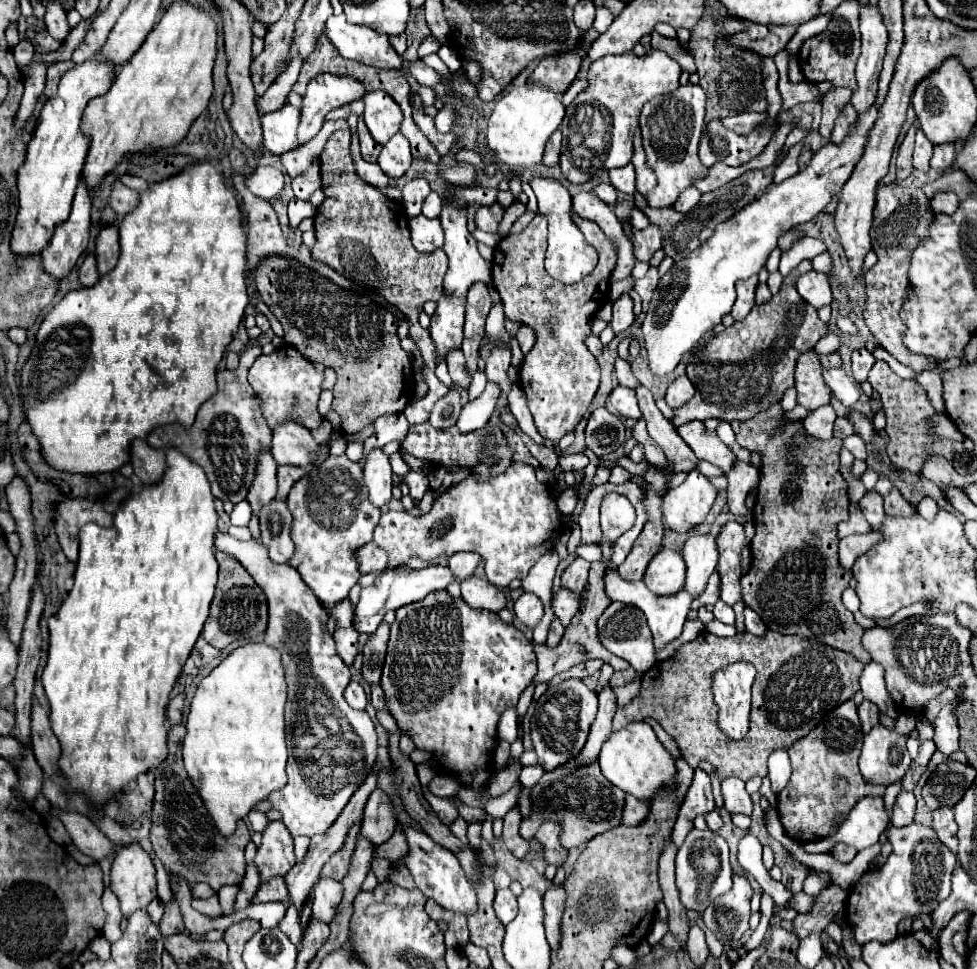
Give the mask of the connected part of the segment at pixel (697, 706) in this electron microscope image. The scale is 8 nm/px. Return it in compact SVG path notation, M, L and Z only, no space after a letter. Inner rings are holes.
M701 632L693 642L687 642L671 656L655 664L643 674L641 690L633 702L619 708L615 714L615 732L629 722L641 722L655 718L663 730L675 738L683 758L689 764L709 760L715 768L713 796L717 808L723 806L719 780L737 776L749 780L751 776L767 776L767 758L777 748L789 748L799 738L807 736L835 706L853 698L859 690L859 676L863 664L841 652L829 648L817 640L805 640L799 636L785 636L769 632L765 638L757 638L749 632L739 632L731 638L721 638L711 632ZM735 662L749 662L757 668L752 686L751 724L745 738L733 742L727 734L721 734L717 726L717 704L711 692L711 680L717 670Z

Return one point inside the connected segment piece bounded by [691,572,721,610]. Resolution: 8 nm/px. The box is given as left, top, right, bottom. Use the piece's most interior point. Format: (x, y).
(713, 591)

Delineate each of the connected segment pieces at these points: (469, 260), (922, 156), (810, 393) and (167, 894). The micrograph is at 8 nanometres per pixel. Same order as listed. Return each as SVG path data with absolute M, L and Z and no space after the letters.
M479 186L475 188L453 188L451 194L447 194L445 206L443 206L443 214L441 214L441 224L445 230L445 254L449 258L449 268L443 280L443 294L455 294L457 298L465 298L467 290L473 282L481 280L485 284L491 282L491 262L483 260L483 256L477 250L477 242L475 238L471 238L469 230L467 230L467 218L465 218L465 206L471 202L495 202L497 196L497 188L491 190L483 190Z
M917 130L917 140L915 140L915 150L913 150L913 168L921 172L929 172L929 160L931 160L933 144L925 138L921 130Z
M809 350L799 356L797 370L795 370L795 390L797 390L797 404L815 410L831 402L829 388L821 376L823 368L819 364L819 354Z
M151 851L149 854L156 869L158 898L161 900L162 903L168 904L172 900L173 896L169 884L168 872L167 870L165 870L165 867L161 860L153 851Z

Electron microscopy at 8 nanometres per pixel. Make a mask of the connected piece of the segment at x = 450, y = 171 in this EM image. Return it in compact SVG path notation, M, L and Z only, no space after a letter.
M473 166L443 168L441 176L445 180L451 180L455 186L471 186L471 184L475 184L475 170L473 170Z

